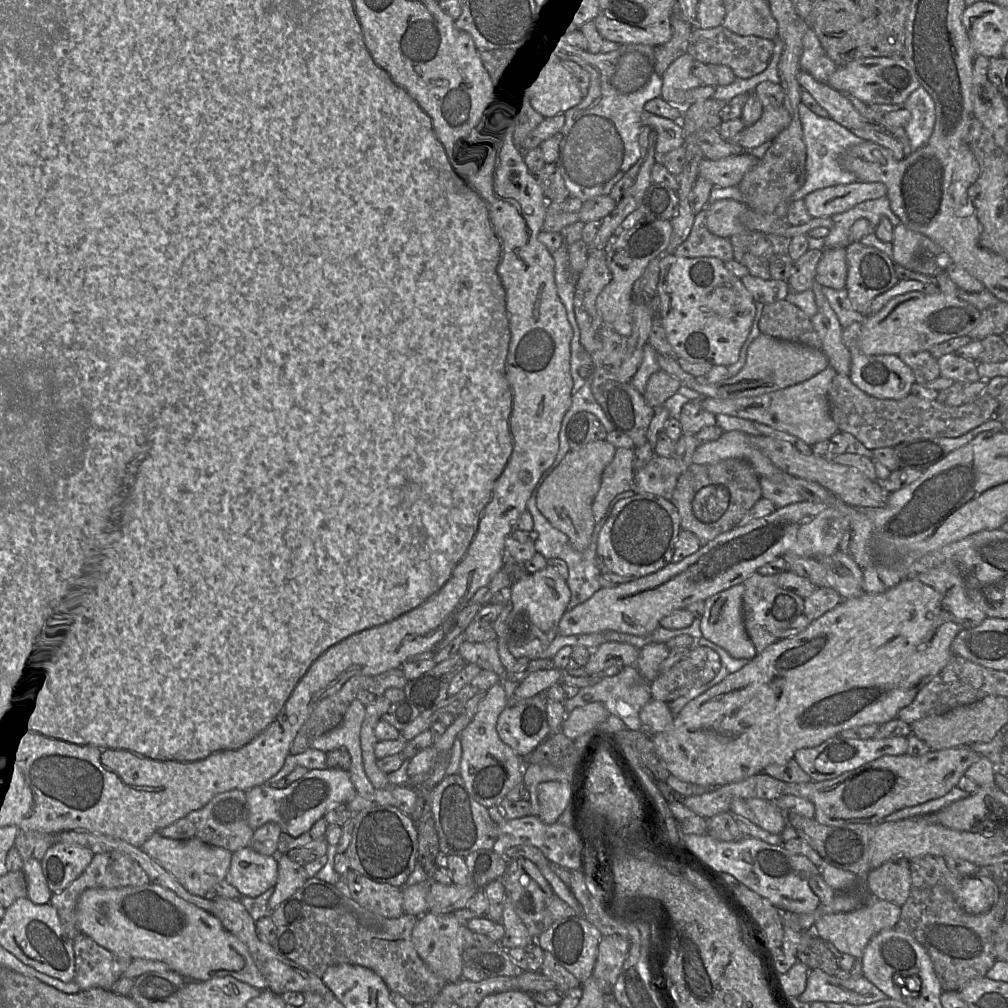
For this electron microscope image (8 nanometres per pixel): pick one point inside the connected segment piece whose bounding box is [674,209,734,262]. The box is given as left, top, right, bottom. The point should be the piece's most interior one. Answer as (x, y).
(701, 242)

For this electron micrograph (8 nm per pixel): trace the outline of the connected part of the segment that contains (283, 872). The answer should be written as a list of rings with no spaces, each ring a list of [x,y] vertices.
[[[287,854],[281,855],[277,862],[278,878],[268,901],[270,912],[291,897],[308,879],[304,867],[292,861]]]

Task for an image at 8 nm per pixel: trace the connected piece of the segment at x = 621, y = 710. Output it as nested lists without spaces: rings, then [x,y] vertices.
[[[625,666],[617,675],[606,676],[596,684],[579,688],[577,695],[566,699],[563,706],[567,713],[570,713],[577,707],[600,702],[603,703],[610,714],[620,718],[628,729],[638,731],[643,730],[639,712],[651,699],[650,683],[642,678],[635,666]]]

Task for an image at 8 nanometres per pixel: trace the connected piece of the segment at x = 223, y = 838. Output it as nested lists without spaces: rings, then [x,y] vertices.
[[[232,789],[217,794],[202,808],[188,813],[185,817],[156,833],[171,839],[197,839],[212,846],[222,847],[232,853],[249,847],[254,830],[248,823],[246,792]]]

